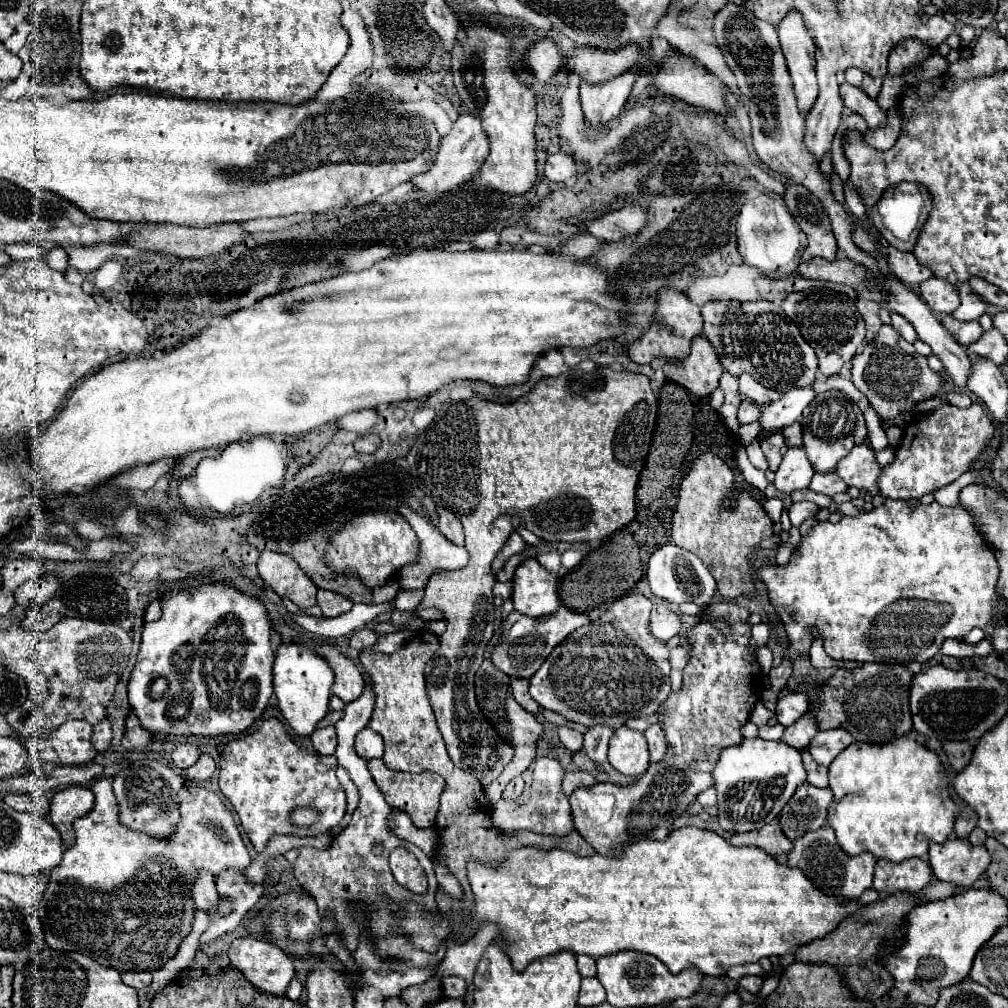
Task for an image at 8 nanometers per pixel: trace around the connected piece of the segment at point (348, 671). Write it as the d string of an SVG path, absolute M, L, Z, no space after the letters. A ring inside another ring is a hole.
M327 644L319 646L317 652L329 662L329 666L335 672L335 682L331 686L331 692L335 696L339 696L345 704L357 700L365 690L365 680L363 680L363 674L359 672L359 668L341 652L327 648Z

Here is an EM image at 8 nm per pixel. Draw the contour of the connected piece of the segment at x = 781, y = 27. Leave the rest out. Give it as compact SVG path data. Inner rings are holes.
M789 10L777 24L777 34L793 78L797 104L807 114L807 108L813 106L819 92L815 78L815 42L797 10Z

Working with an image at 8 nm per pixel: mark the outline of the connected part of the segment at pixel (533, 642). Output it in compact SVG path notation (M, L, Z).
M559 606L553 614L541 616L541 618L531 618L525 616L517 610L513 610L505 622L503 622L503 638L501 644L495 646L493 650L493 664L505 672L507 676L517 676L517 678L529 678L533 672L539 670L539 666L545 662L547 654L563 640L567 638L573 630L585 626L589 622L589 614L585 612L575 612L571 608Z

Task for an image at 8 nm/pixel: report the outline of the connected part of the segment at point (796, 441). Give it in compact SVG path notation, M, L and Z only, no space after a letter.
M795 422L795 424L791 424L791 426L785 426L783 430L781 430L781 434L785 436L785 444L787 446L801 446L803 442L801 442L801 424L799 422Z

